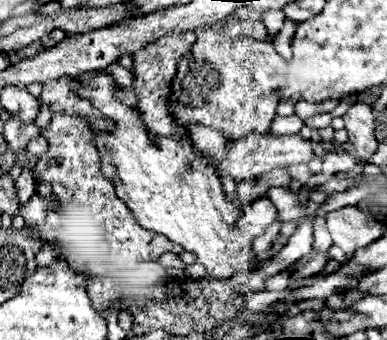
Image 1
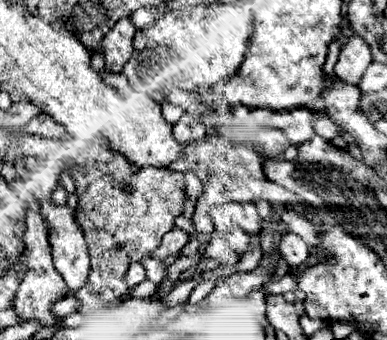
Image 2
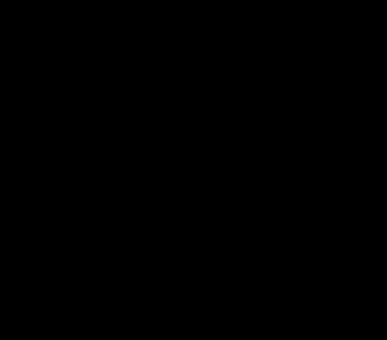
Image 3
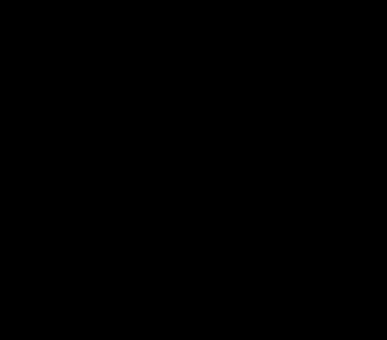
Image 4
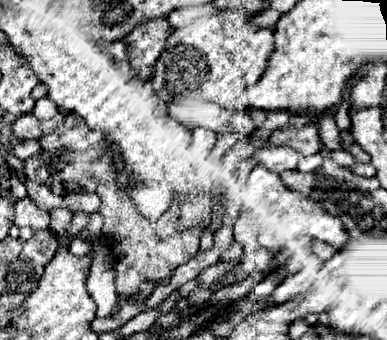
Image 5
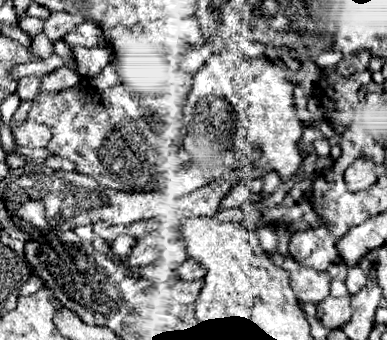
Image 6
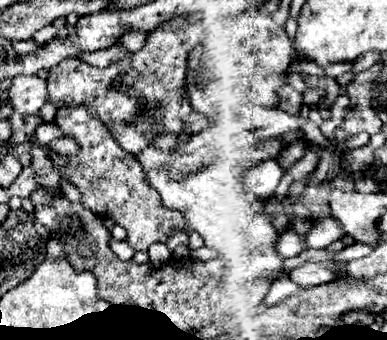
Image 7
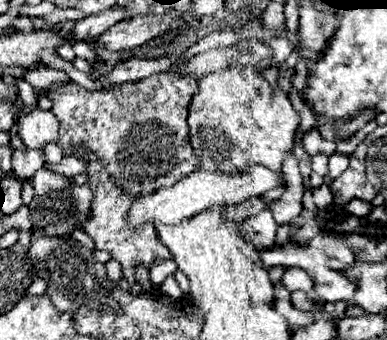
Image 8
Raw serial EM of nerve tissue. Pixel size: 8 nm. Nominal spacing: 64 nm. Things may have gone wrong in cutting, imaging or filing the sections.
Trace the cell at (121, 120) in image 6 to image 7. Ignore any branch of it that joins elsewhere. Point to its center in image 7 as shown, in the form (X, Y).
(157, 101)

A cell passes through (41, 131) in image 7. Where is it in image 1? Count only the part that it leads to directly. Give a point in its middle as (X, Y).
(39, 146)

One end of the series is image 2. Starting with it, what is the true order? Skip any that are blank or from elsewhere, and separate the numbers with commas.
2, 5, 1, 7, 8, 6

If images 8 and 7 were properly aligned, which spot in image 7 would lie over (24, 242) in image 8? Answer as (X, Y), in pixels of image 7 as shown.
(27, 211)

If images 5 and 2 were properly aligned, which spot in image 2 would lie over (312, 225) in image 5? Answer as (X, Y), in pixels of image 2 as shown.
(299, 212)

